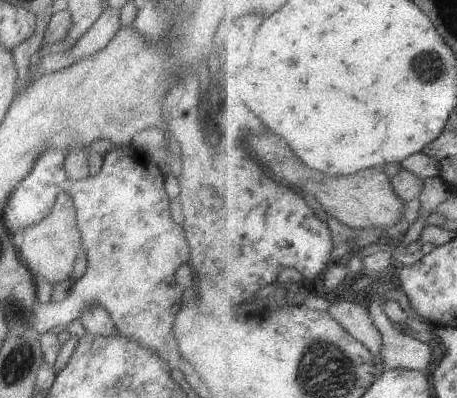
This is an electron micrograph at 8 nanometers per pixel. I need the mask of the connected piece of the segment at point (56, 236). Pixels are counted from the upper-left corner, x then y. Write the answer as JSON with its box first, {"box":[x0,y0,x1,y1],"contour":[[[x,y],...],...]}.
{"box":[17,192,83,282],"contour":[[[61,192],[57,196],[52,212],[47,218],[22,231],[22,234],[17,238],[17,247],[21,260],[31,270],[34,277],[42,276],[42,278],[51,282],[65,281],[69,278],[72,270],[74,270],[74,262],[76,262],[78,254],[83,249],[81,233],[77,228],[77,208],[75,207],[75,200],[70,196],[70,193]]]}

